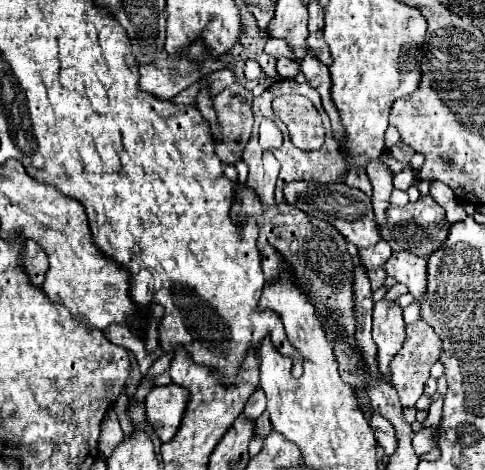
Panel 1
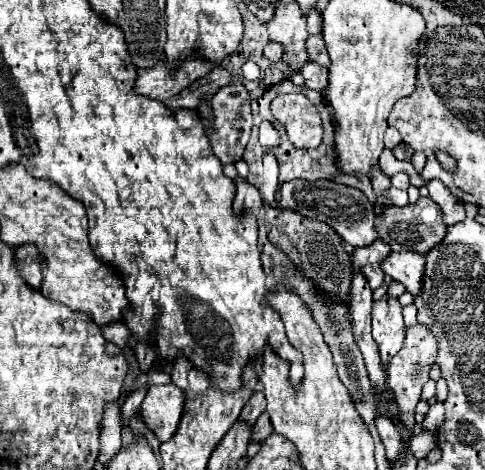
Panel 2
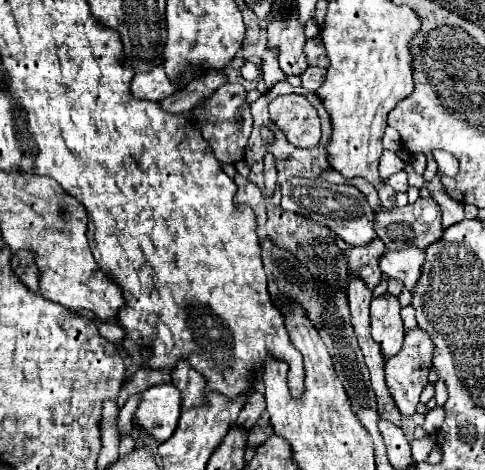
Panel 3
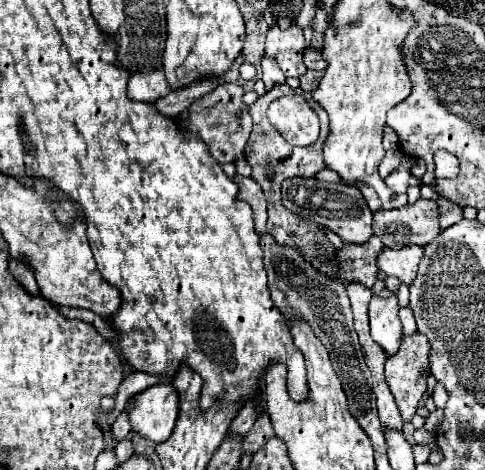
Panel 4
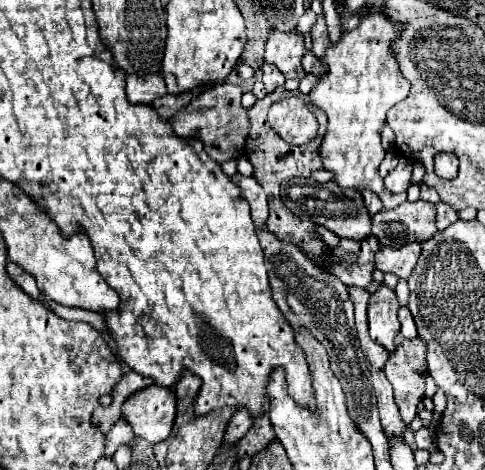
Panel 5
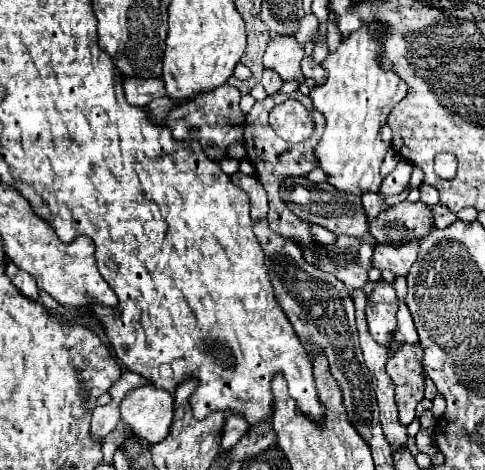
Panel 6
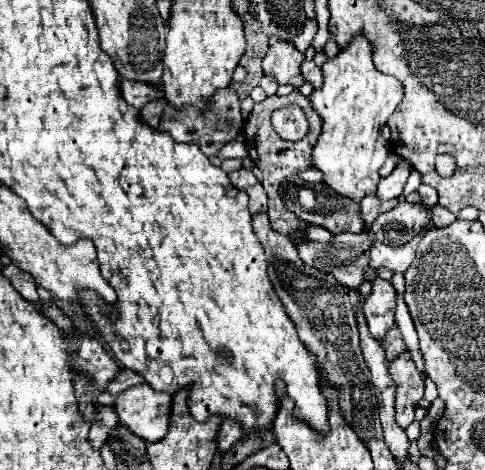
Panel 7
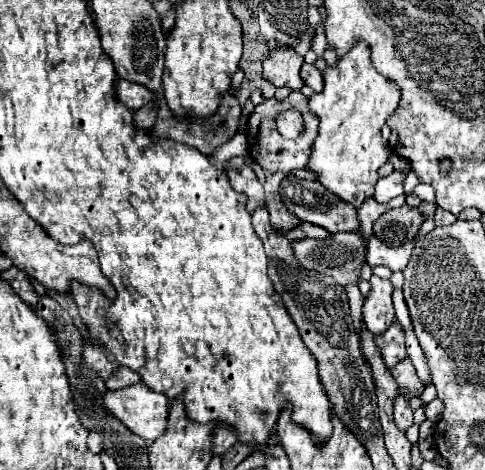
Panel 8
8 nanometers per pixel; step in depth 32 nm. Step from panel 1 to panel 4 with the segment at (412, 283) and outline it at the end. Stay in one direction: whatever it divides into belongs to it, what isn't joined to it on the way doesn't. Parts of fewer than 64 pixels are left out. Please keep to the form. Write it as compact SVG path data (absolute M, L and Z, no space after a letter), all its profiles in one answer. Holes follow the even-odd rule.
M410 244L410 246L400 248L400 250L384 248L380 252L380 256L376 258L376 266L380 272L396 276L402 282L410 284L412 276L416 276L420 256L422 256L422 248L416 244Z

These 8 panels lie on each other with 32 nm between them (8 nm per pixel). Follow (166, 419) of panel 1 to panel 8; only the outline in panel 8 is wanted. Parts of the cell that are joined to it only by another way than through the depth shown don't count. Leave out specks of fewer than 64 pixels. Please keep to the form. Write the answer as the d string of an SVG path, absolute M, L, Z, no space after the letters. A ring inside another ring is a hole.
M138 382L106 394L108 410L134 434L154 442L164 434L168 400Z

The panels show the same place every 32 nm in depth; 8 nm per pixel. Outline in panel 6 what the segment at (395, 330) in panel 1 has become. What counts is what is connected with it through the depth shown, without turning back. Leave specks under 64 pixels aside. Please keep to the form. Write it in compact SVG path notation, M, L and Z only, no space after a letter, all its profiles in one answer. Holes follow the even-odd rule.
M378 280L376 288L372 290L372 294L368 296L366 302L366 320L368 320L368 328L372 338L378 344L388 346L390 334L396 330L396 310L398 310L398 298L394 288L384 282Z

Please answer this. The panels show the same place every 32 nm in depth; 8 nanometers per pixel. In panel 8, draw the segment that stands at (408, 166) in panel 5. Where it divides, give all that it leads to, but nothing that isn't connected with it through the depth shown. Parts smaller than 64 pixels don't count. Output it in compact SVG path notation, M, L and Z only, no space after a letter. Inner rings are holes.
M392 172L390 176L380 178L380 180L378 180L378 184L376 184L374 200L376 200L376 202L380 202L380 204L386 204L386 202L390 202L392 198L396 198L396 196L404 194L404 188L402 188L404 178L406 178L406 176L404 176L404 174L400 174L400 172Z

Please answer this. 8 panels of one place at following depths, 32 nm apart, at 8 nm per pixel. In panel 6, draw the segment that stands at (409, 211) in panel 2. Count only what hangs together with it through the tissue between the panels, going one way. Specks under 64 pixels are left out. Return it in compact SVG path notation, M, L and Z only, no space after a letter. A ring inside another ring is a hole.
M400 202L370 222L370 234L380 244L402 246L432 232L432 210L422 202Z

